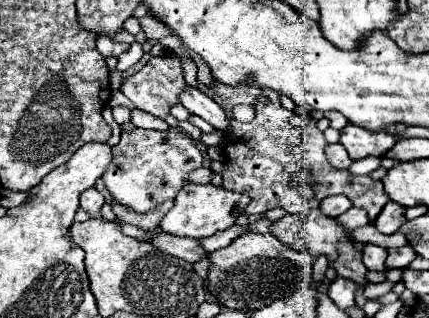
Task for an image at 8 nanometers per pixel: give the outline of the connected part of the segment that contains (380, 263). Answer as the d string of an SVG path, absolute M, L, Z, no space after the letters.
M364 245L362 249L364 253L364 265L370 269L370 271L378 271L378 273L386 273L386 249L378 247L378 245Z

